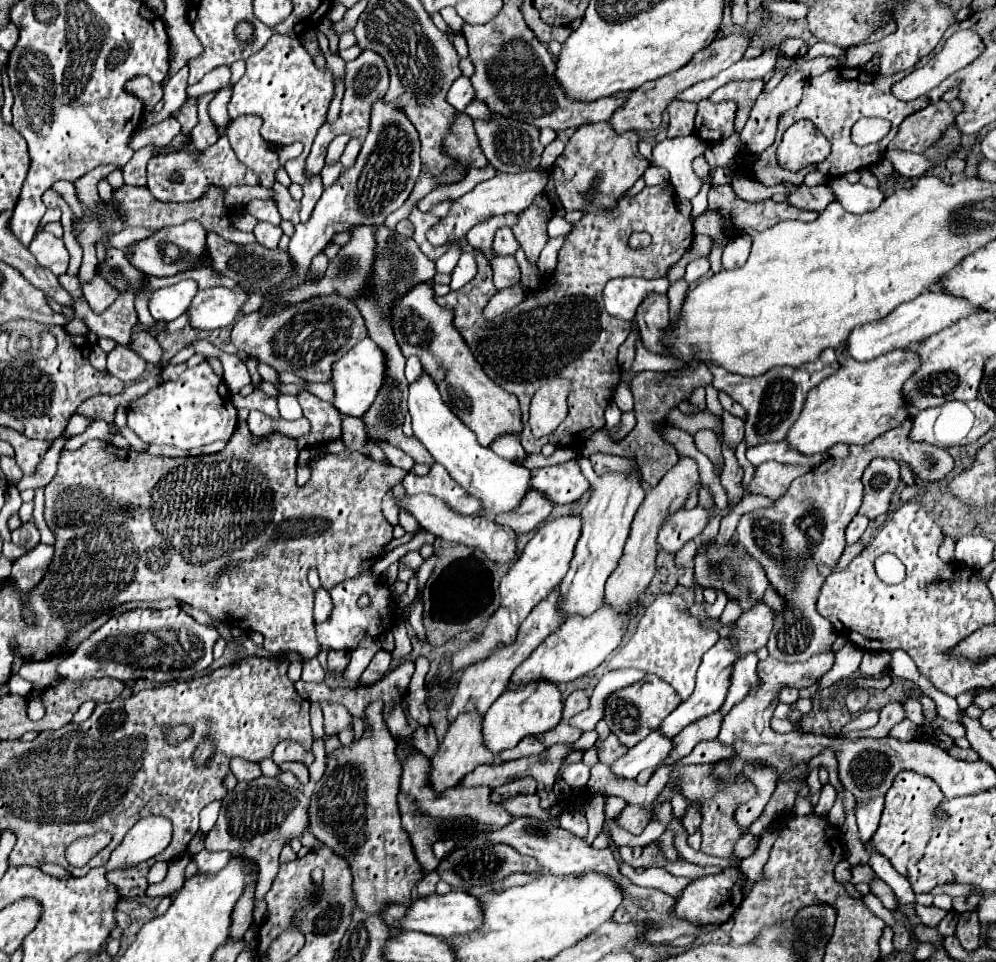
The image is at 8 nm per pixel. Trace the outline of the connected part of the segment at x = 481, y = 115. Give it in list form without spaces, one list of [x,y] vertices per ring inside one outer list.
[[[476,97],[473,99],[470,105],[466,108],[465,112],[472,119],[481,119],[481,120],[488,120],[491,114],[486,104],[478,100]]]

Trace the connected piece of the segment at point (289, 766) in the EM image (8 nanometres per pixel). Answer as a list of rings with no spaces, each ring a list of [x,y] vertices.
[[[284,762],[284,764],[280,764],[280,770],[282,772],[290,770],[302,784],[308,782],[308,768],[304,764],[300,764],[300,762]]]

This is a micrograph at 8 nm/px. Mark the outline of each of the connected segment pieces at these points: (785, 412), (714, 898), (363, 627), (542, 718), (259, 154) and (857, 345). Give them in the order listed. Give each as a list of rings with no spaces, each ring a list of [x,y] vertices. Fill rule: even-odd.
[[[832,348],[822,350],[820,358],[808,364],[802,364],[798,368],[788,368],[788,366],[778,366],[768,370],[766,374],[758,376],[758,378],[746,378],[746,376],[736,376],[732,372],[726,372],[724,368],[718,366],[708,366],[714,382],[712,386],[718,392],[726,392],[730,398],[734,398],[742,408],[746,408],[748,418],[746,418],[746,442],[748,446],[756,446],[762,442],[780,442],[786,438],[792,422],[796,422],[796,418],[800,416],[804,398],[808,394],[808,390],[812,386],[816,386],[822,378],[828,378],[830,374],[834,374],[840,364],[836,360],[836,352]]]
[[[724,870],[718,876],[706,876],[706,878],[694,880],[684,890],[682,898],[678,898],[678,902],[674,906],[674,912],[676,912],[678,918],[698,922],[700,928],[704,924],[722,924],[734,914],[734,910],[742,902],[742,882],[744,882],[742,870]]]
[[[366,572],[358,578],[352,578],[352,580],[346,580],[342,584],[338,584],[336,588],[330,590],[330,596],[332,596],[332,602],[334,602],[332,616],[330,616],[328,622],[316,624],[316,636],[318,636],[320,646],[328,646],[330,650],[352,650],[352,648],[356,648],[358,638],[368,638],[368,636],[374,636],[374,634],[382,634],[390,626],[390,618],[394,614],[394,602],[388,594],[388,588],[384,588],[382,580],[378,576],[374,576],[372,572]],[[360,594],[370,596],[372,604],[368,608],[360,608],[356,604]]]
[[[530,682],[520,688],[506,690],[486,712],[482,720],[482,738],[484,746],[492,754],[514,748],[526,736],[538,736],[558,726],[562,720],[562,696],[556,684],[552,682]]]
[[[240,116],[238,120],[230,122],[230,126],[226,128],[226,136],[230,138],[230,145],[238,160],[260,176],[262,186],[272,188],[280,164],[277,152],[268,150],[268,144],[262,140],[260,126],[260,116]]]
[[[924,292],[918,298],[900,304],[892,314],[888,314],[882,320],[858,326],[850,332],[848,340],[846,340],[846,352],[850,358],[858,360],[858,362],[868,362],[870,358],[878,358],[890,350],[904,350],[910,348],[918,342],[922,342],[924,338],[928,338],[930,334],[940,332],[944,326],[950,326],[952,322],[972,314],[976,308],[972,308],[966,300],[944,294],[944,292]]]

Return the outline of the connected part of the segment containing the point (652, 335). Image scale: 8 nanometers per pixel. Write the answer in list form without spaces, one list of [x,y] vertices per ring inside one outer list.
[[[650,292],[642,304],[638,306],[636,318],[638,328],[640,328],[640,336],[644,346],[654,352],[664,356],[666,348],[660,342],[662,334],[666,334],[666,326],[670,322],[670,314],[668,314],[668,296],[666,294],[656,294]]]

